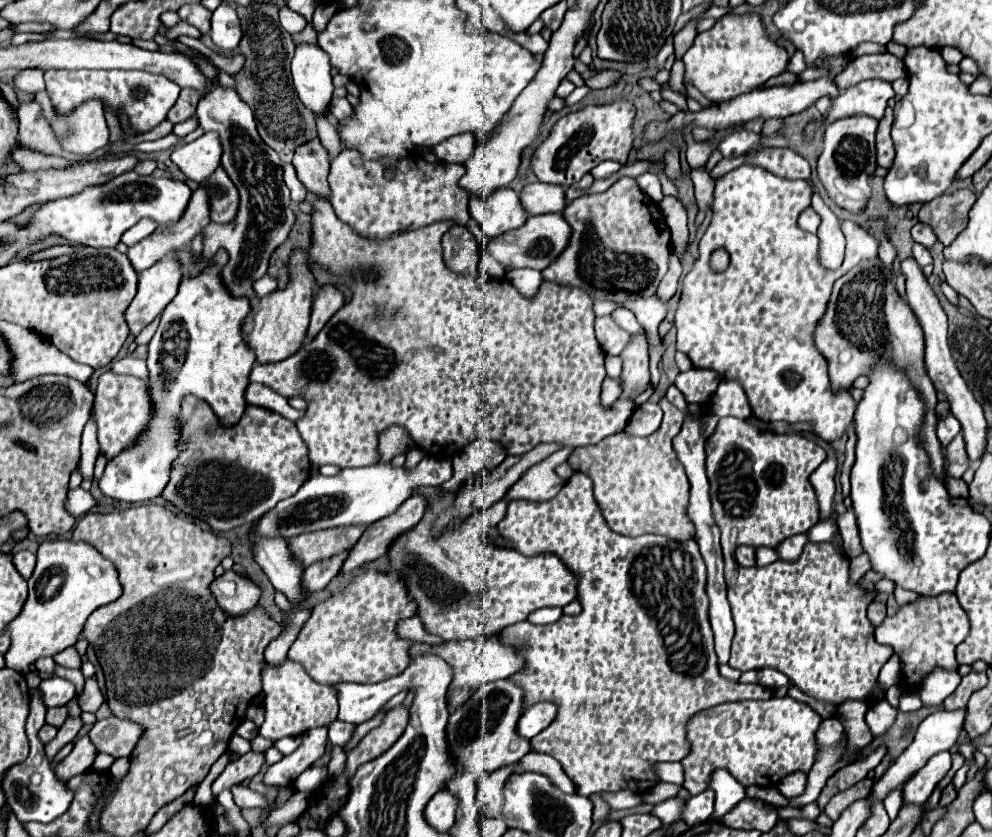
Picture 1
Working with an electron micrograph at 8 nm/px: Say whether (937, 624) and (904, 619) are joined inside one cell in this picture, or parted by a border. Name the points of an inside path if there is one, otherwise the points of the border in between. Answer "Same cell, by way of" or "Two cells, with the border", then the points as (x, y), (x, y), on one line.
Same cell, by way of (921, 622)

